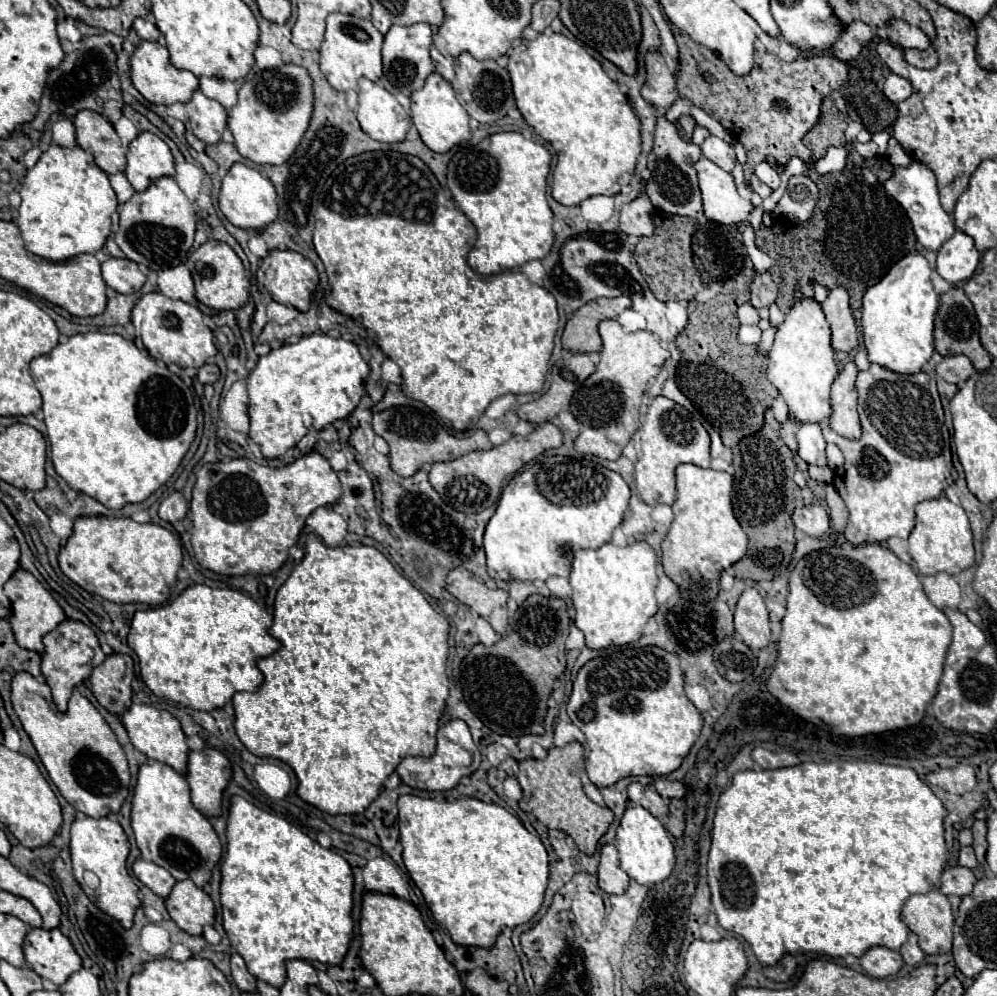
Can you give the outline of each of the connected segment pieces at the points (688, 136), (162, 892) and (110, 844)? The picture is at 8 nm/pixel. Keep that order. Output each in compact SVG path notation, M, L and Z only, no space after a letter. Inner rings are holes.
M682 115L680 117L680 127L682 127L682 131L684 131L684 139L686 141L692 141L692 133L694 133L694 129L696 129L696 119L692 117L692 115Z
M138 859L132 865L132 869L134 869L134 875L162 899L166 899L170 895L170 889L176 885L176 879L156 863Z
M78 813L74 825L72 825L72 837L70 837L70 853L72 853L72 865L74 865L74 877L84 889L84 893L90 897L90 901L104 911L106 915L114 917L124 929L130 929L134 925L134 913L142 905L140 901L140 889L134 883L134 879L128 873L126 859L130 855L130 843L116 819L102 817L92 819L82 813ZM84 871L94 871L100 879L98 889L90 889L84 883Z

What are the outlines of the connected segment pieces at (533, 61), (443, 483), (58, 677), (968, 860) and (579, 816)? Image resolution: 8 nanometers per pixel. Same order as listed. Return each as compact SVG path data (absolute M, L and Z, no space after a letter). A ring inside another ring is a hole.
M558 18L550 21L544 33L534 31L530 25L525 27L520 39L514 39L506 51L514 99L526 123L536 131L528 139L546 147L544 137L558 155L554 173L548 177L547 199L554 197L562 207L576 205L566 207L566 211L572 211L572 207L580 209L586 197L614 197L619 227L620 206L633 201L642 189L641 179L632 177L640 155L640 119L628 97L620 93L585 46L554 33L554 24L563 24Z
M542 423L542 425L536 427L534 433L526 435L526 437L514 435L506 443L502 443L502 445L490 449L490 451L472 451L472 453L462 455L454 461L432 463L432 467L430 467L430 485L438 491L442 501L446 501L446 505L450 505L452 509L458 509L462 513L484 511L486 507L496 505L506 479L510 479L528 461L536 459L546 449L554 449L554 447L560 447L560 445L562 445L562 431L552 423ZM466 475L476 477L480 483L466 483Z
M72 619L62 621L54 631L50 631L44 637L44 645L46 645L46 653L42 655L42 673L52 689L52 697L58 711L66 713L72 689L80 685L84 679L88 679L92 669L102 665L106 655L100 649L96 633L90 627L86 627L82 621L72 621Z
M968 845L968 847L962 847L962 849L960 849L958 863L960 863L962 867L968 867L968 869L976 869L976 867L978 867L978 861L976 861L974 847L972 847L972 845Z
M568 743L564 747L552 747L548 751L548 757L542 761L538 759L520 761L520 771L516 779L524 791L520 807L532 813L548 829L564 831L576 841L578 849L584 855L592 855L596 851L596 843L614 821L614 813L608 807L596 805L586 797L580 779L582 771L584 771L584 747L580 743Z

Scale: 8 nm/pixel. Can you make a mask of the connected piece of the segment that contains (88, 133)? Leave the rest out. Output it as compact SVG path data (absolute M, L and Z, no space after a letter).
M82 109L74 115L78 145L94 157L104 173L120 173L126 167L126 149L120 143L112 123L100 113Z

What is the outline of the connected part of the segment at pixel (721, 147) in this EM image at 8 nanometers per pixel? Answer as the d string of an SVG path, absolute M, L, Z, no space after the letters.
M710 135L700 147L702 147L704 157L714 161L720 169L726 169L726 173L732 173L732 169L736 165L736 153L726 141Z

